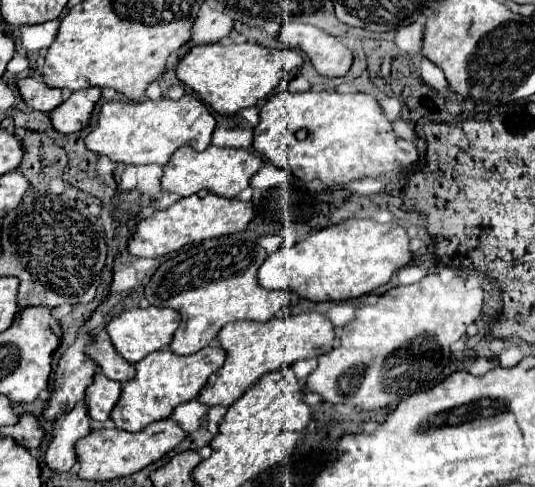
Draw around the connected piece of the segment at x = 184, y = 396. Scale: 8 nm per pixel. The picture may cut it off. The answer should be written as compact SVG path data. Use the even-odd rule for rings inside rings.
M204 347L190 357L180 357L168 349L146 355L134 365L136 375L122 385L122 395L112 409L112 425L124 431L140 431L152 421L170 417L172 409L180 403L196 399L206 379L218 371L224 363L224 351L220 347Z

